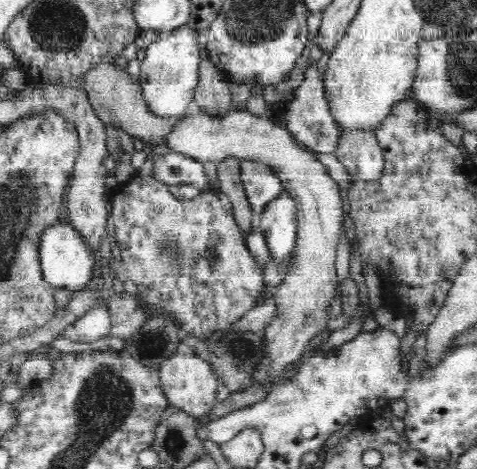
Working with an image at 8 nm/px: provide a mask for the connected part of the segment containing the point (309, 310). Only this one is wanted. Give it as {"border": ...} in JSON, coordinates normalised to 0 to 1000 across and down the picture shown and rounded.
{"border":[[[486,235],[472,247],[440,247],[419,239],[390,247],[358,277],[342,307],[358,326],[396,333],[453,354],[476,337],[551,343],[581,375],[618,426],[623,503],[600,567],[597,593],[574,614],[579,667],[553,701],[553,757],[539,780],[528,817],[558,825],[585,814],[593,793],[639,751],[648,727],[683,699],[686,659],[706,614],[702,548],[715,507],[721,454],[721,409],[686,369],[675,345],[650,320],[637,318],[593,269],[556,247],[539,249],[518,235]]]}

